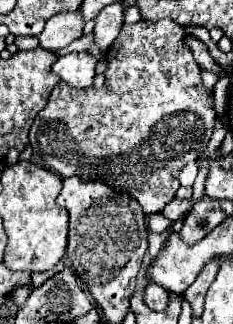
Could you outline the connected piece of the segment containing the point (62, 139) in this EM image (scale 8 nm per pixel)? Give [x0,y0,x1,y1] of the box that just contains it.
[29,18,215,214]

